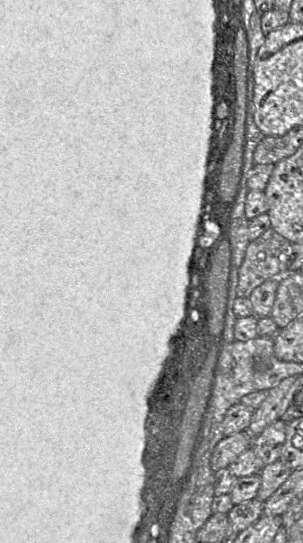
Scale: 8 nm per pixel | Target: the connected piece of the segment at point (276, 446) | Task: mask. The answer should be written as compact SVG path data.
M277 420L253 438L252 449L262 462L262 468L279 460L286 439L286 423Z

